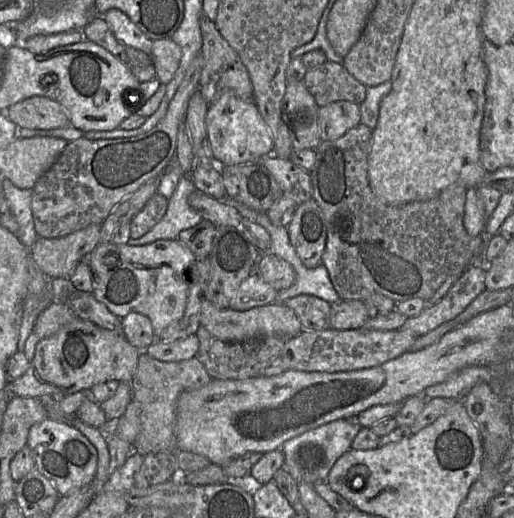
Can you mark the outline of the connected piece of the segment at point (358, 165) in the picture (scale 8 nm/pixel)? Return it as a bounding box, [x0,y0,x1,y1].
[309,123,484,303]

